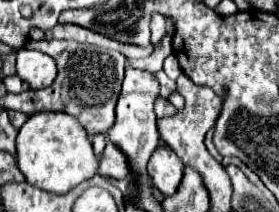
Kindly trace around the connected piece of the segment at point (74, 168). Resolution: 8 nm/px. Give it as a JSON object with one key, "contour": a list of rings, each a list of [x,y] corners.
{"contour":[[[37,113],[23,123],[17,135],[17,165],[29,185],[57,195],[69,193],[75,185],[89,181],[97,173],[91,141],[79,121],[67,113]]]}

